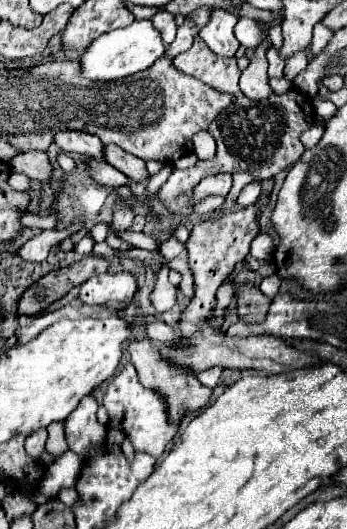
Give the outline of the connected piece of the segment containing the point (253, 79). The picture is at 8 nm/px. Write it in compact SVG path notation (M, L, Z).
M262 40L262 44L258 44L248 68L242 72L242 78L240 78L240 90L250 100L262 100L272 94L272 88L268 84L268 72L266 72L268 70L268 62L266 62L268 46L270 46L270 40Z

